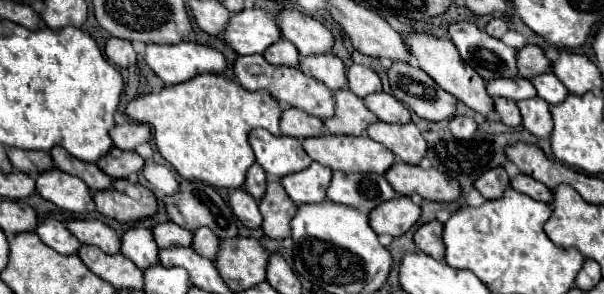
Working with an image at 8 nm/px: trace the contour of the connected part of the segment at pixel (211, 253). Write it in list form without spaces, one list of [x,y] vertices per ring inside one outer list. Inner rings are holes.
[[[202,227],[202,229],[198,229],[198,231],[194,233],[192,249],[194,249],[198,255],[214,261],[216,255],[218,255],[218,251],[220,251],[220,239],[218,239],[210,229],[204,229],[204,227]]]

